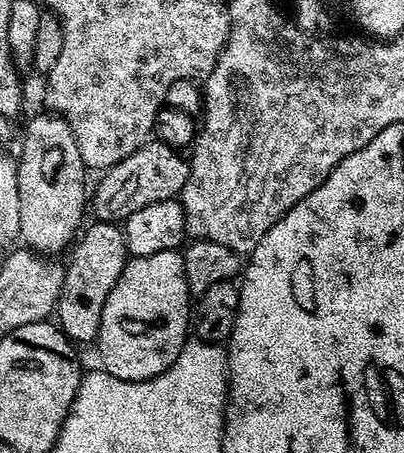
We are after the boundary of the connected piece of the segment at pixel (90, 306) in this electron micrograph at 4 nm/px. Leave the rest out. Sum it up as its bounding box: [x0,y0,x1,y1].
[56,220,128,344]

